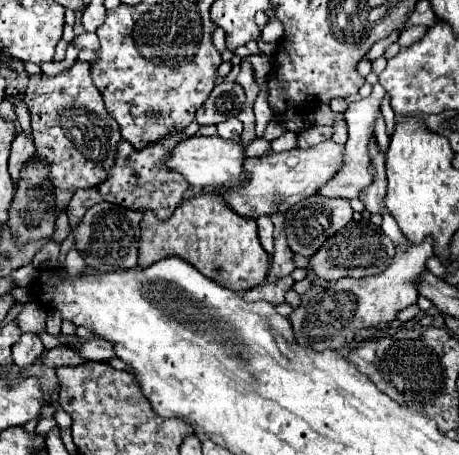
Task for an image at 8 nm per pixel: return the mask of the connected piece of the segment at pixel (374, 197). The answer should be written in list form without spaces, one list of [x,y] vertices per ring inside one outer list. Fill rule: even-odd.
[[[373,138],[371,146],[371,162],[375,166],[375,182],[371,186],[367,186],[359,198],[363,200],[365,208],[369,212],[375,212],[375,214],[381,214],[385,210],[385,196],[387,196],[387,174],[385,174],[385,154],[379,152],[377,148],[377,142]]]

